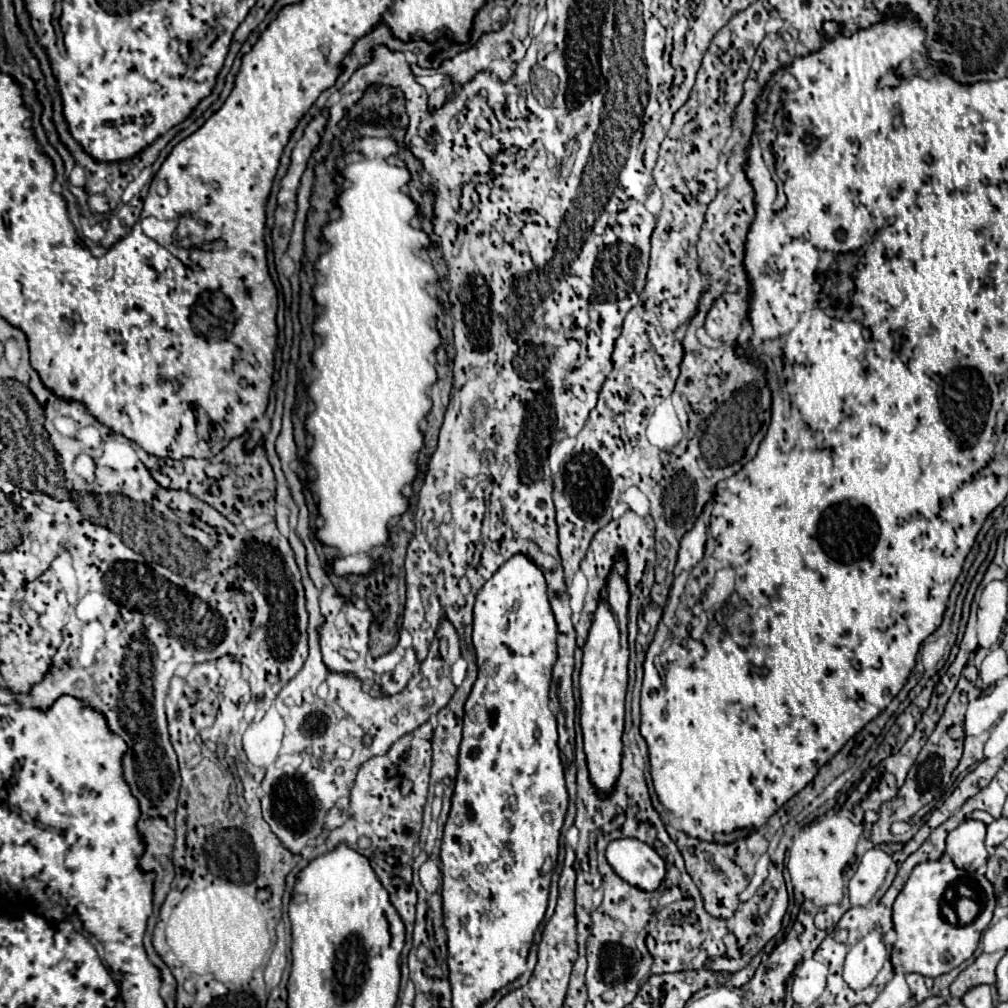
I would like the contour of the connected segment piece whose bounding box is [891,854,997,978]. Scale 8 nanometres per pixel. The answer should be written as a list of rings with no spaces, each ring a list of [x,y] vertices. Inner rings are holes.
[[[943,854],[935,862],[923,862],[913,868],[907,884],[903,886],[903,890],[899,892],[893,904],[893,928],[897,932],[897,942],[893,944],[893,950],[891,950],[891,964],[895,972],[901,972],[901,974],[917,972],[921,976],[935,978],[945,972],[951,972],[961,962],[973,956],[979,944],[981,932],[992,920],[997,900],[993,894],[995,892],[991,882],[984,875],[976,874],[974,878],[987,896],[983,910],[967,926],[951,922],[953,918],[949,918],[949,908],[943,908],[943,898],[945,898],[945,892],[951,888],[951,884],[953,886],[957,884],[959,876],[961,876],[961,870],[957,870],[955,864],[951,864],[951,858],[947,854]]]

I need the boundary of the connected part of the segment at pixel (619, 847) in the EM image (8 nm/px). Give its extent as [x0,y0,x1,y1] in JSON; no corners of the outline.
[607,838,666,892]

